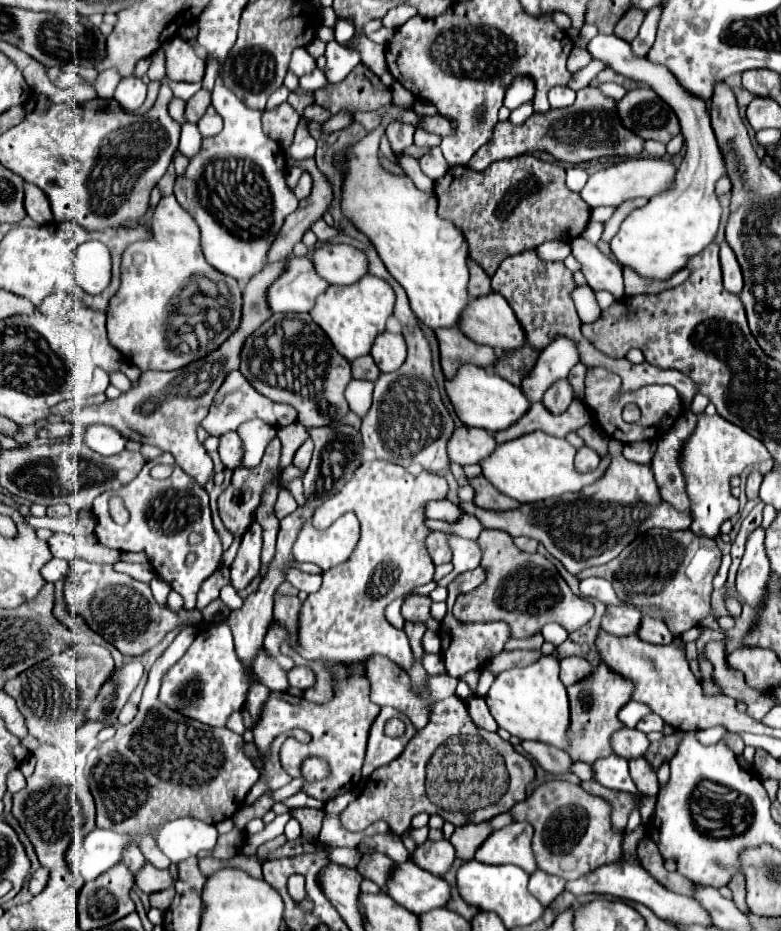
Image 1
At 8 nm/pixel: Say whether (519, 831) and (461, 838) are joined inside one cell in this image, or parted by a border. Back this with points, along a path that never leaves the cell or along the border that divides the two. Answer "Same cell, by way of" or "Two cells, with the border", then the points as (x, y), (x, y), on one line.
Two cells, with the border (474, 859), (478, 848), (481, 848), (484, 840), (489, 839), (490, 834), (493, 834), (500, 828), (505, 828), (513, 822)

